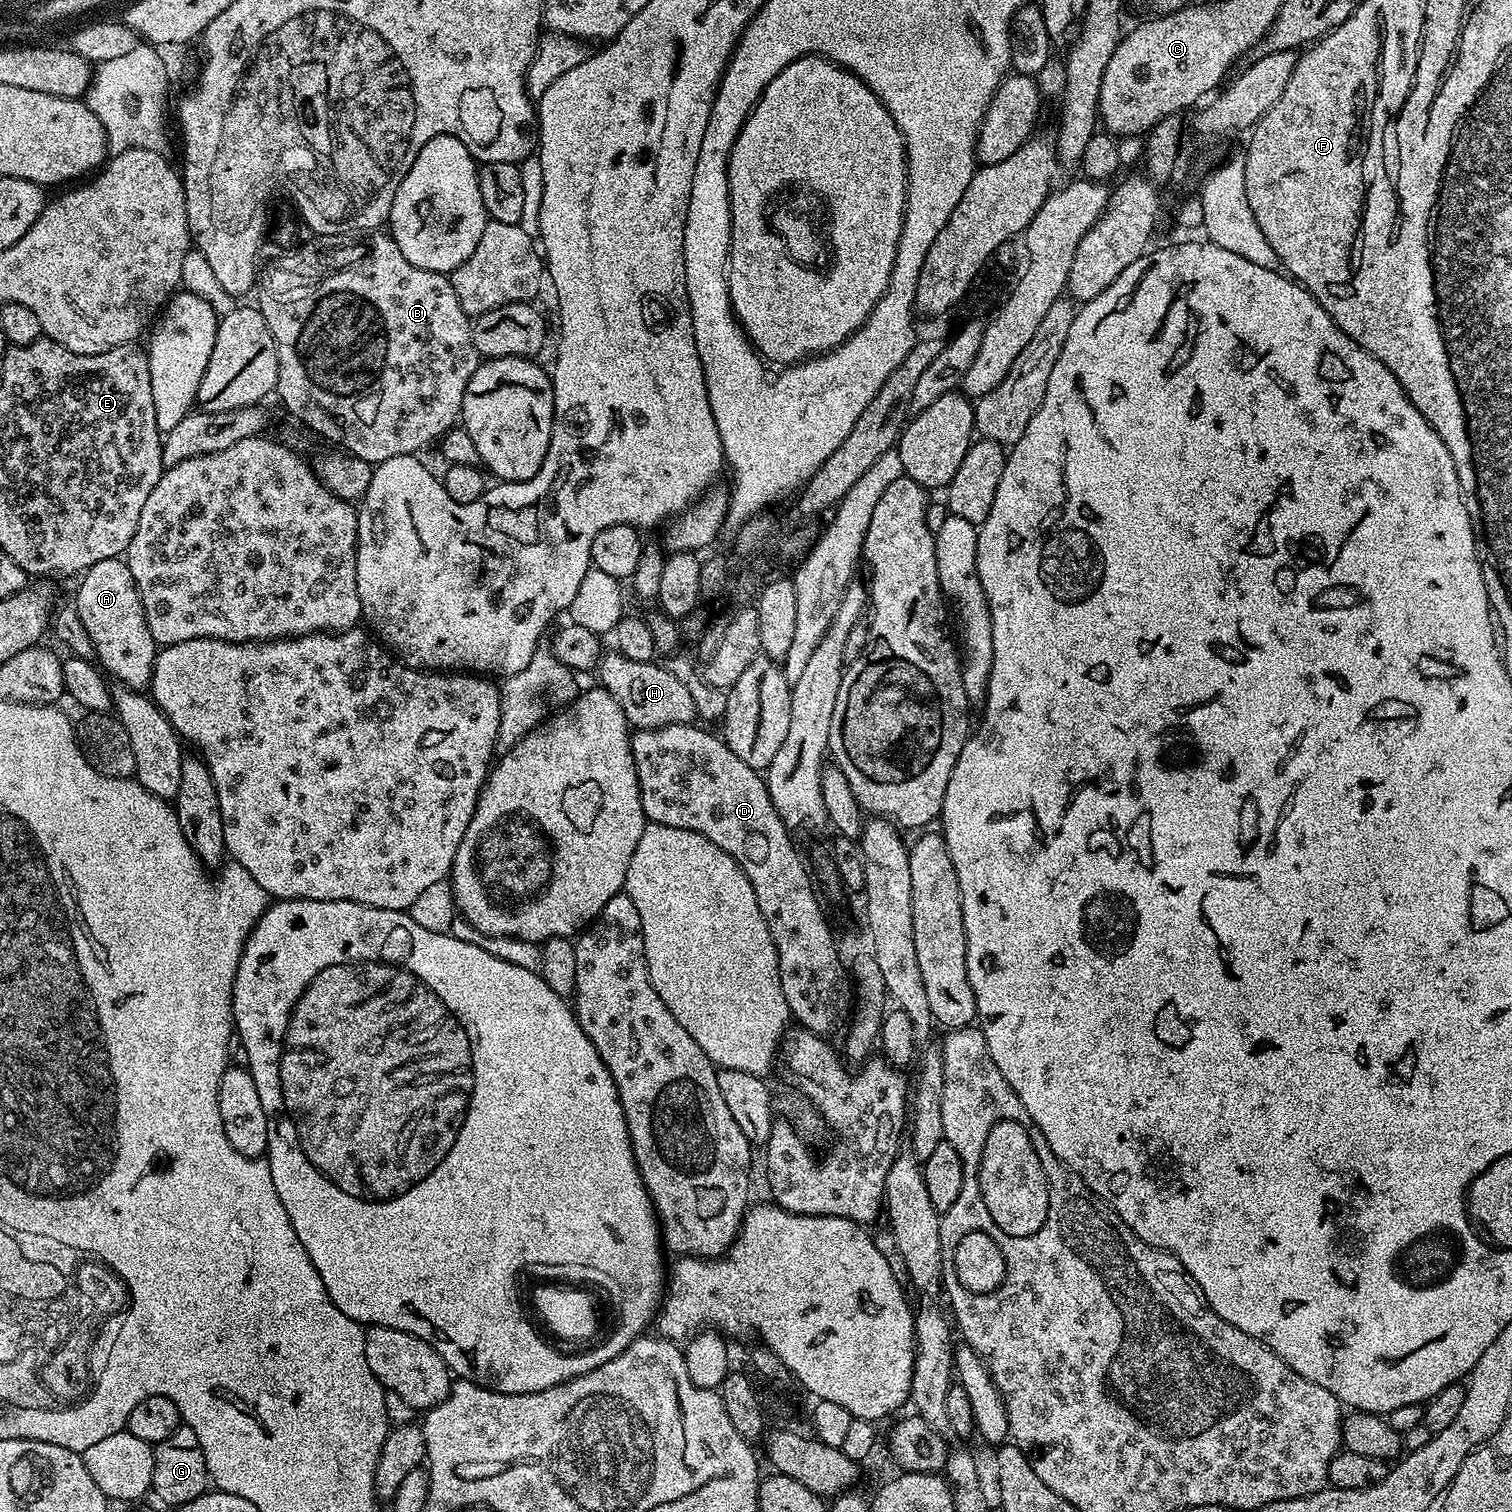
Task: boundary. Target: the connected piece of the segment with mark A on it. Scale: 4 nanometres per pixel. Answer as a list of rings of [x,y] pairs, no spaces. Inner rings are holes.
[[[106,558],[102,562],[94,562],[94,566],[90,566],[82,573],[78,583],[80,585],[76,588],[74,607],[82,626],[86,626],[86,634],[90,634],[92,650],[99,667],[113,681],[116,679],[117,685],[131,688],[133,692],[144,692],[152,683],[158,645],[154,634],[150,634],[150,626],[146,626],[146,614],[142,610],[142,598],[138,594],[134,574],[130,574],[127,559]]]

